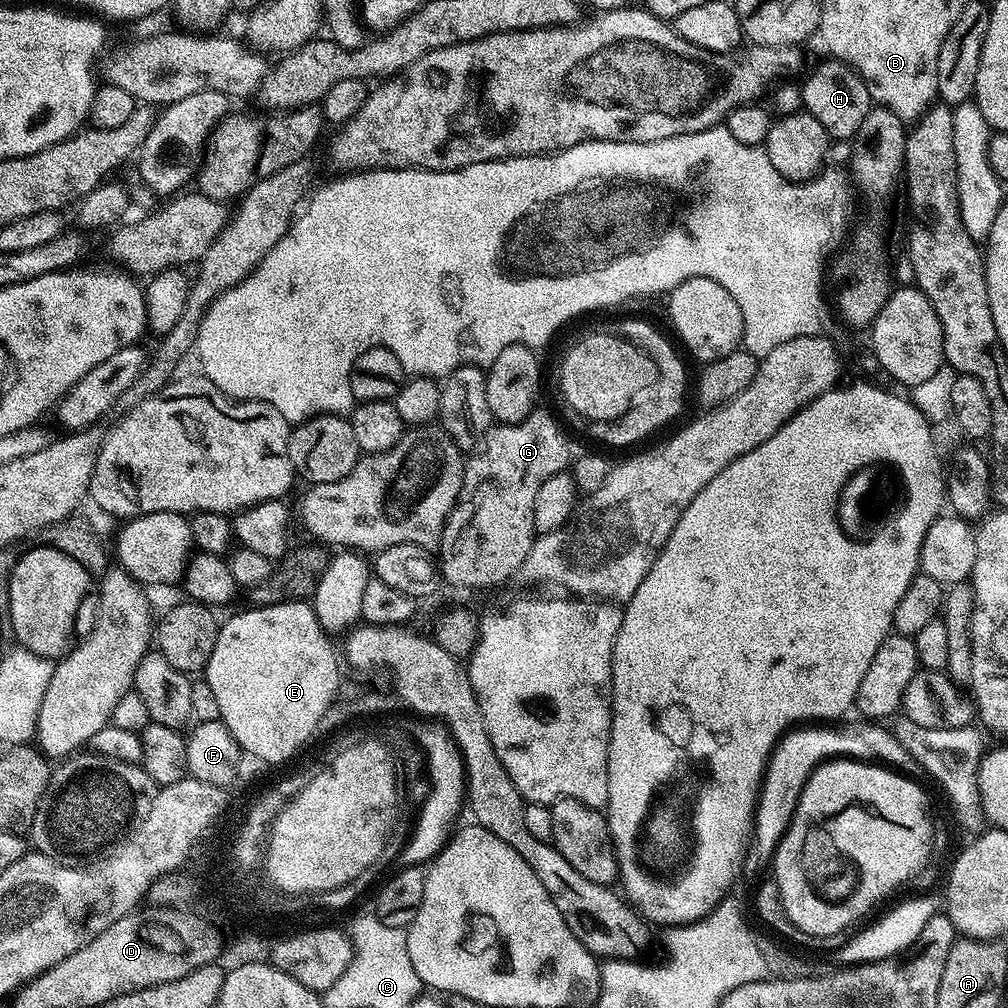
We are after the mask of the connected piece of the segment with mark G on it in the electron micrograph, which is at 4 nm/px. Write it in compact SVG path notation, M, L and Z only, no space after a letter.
M537 412L521 428L504 429L496 424L471 449L464 466L464 479L468 482L476 480L476 489L472 492L472 517L468 520L468 529L457 538L452 552L438 560L447 587L449 584L452 588L496 588L506 583L519 568L521 571L525 567L532 542L538 535L534 526L534 498L538 498L538 490L546 478L565 471L574 460L574 444L557 431L556 419L552 412L547 415Z

